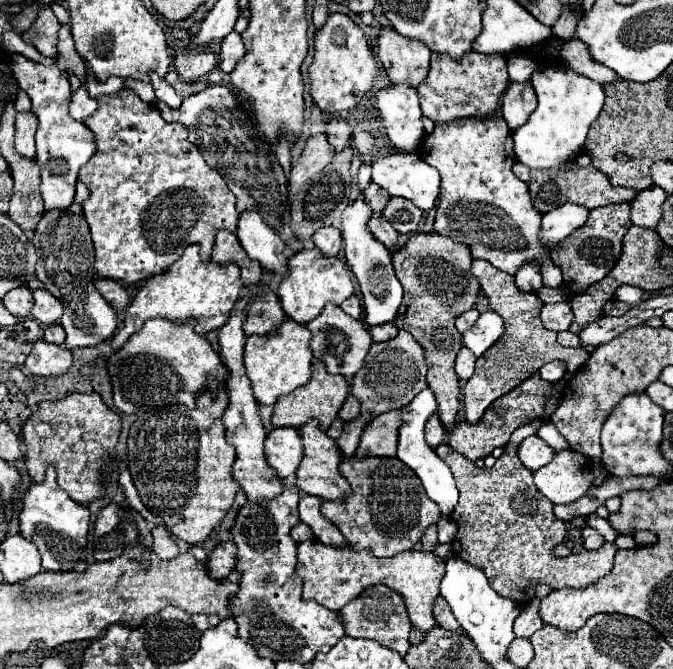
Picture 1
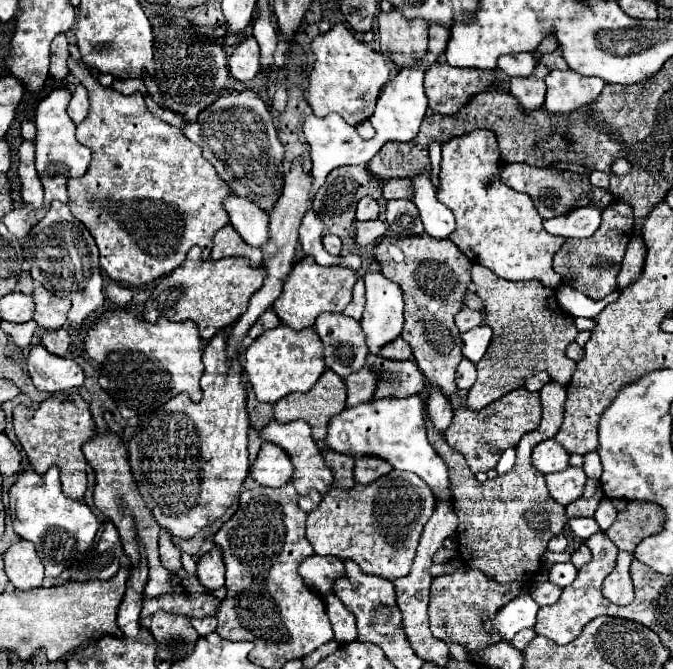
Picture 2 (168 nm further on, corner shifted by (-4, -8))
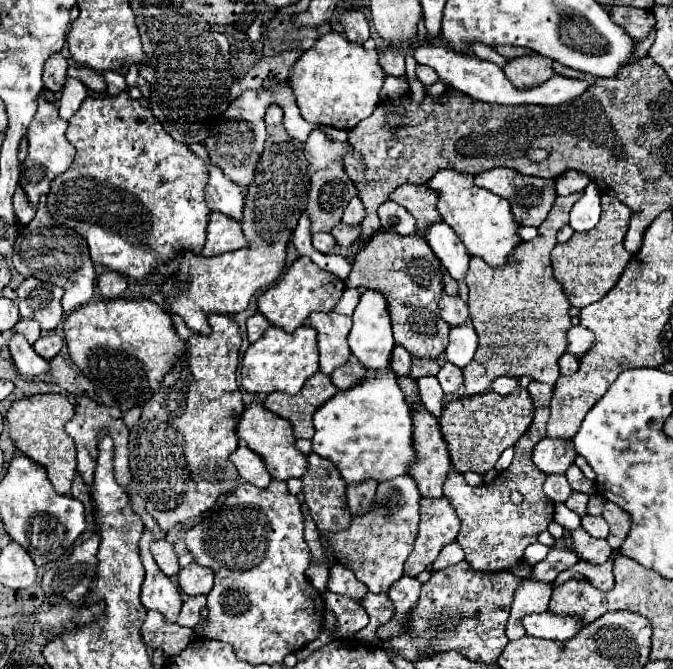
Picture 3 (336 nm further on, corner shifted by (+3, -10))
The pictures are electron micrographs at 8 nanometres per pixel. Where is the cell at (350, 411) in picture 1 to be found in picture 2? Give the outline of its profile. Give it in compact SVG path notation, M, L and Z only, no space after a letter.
M365 364L365 368L361 368L361 372L355 372L351 376L345 378L345 386L347 386L347 408L353 408L357 404L363 404L367 400L373 398L375 388L379 382L379 374Z

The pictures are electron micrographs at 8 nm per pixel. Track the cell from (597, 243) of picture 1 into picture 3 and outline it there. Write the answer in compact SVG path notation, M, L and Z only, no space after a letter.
M602 198L602 218L586 234L574 234L568 242L556 244L552 250L552 268L554 278L562 284L564 294L574 308L584 308L602 300L618 282L620 274L624 272L628 260L632 258L630 252L624 250L624 236L630 222L630 208L616 198Z

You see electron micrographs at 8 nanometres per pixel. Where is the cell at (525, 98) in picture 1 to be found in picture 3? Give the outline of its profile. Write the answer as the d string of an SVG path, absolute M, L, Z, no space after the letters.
M534 54L510 60L504 66L504 74L516 88L526 88L544 84L554 74L554 70L552 70L552 60Z

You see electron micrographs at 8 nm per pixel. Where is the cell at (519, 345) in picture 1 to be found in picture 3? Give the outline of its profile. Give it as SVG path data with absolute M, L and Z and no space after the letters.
M572 194L572 196L558 196L548 218L540 224L538 236L530 242L522 242L518 246L518 254L514 254L514 262L510 266L504 266L502 270L490 270L480 258L470 258L470 268L466 274L466 284L470 288L470 320L474 324L474 330L478 332L478 350L468 366L464 366L464 388L466 396L482 394L488 392L492 382L500 376L514 376L522 378L528 376L532 380L544 382L554 386L556 380L560 378L560 368L558 368L558 358L566 352L568 348L568 338L566 330L570 330L572 322L568 316L568 300L562 292L562 286L554 280L552 276L552 266L550 266L550 252L556 246L556 232L568 224L568 212L570 208L580 200L582 194Z

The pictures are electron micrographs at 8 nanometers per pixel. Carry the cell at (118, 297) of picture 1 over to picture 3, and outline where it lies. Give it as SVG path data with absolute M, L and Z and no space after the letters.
M104 272L98 278L98 292L104 300L116 300L126 290L126 278L118 272Z

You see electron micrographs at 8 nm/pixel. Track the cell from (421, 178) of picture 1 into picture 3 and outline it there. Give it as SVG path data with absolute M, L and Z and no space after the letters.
M446 222L430 224L424 230L424 238L454 280L460 280L466 276L470 256L466 254L466 248L462 246L456 232Z

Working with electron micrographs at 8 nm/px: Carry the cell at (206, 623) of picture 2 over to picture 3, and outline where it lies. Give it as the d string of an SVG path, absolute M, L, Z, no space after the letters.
M192 596L182 604L182 612L178 616L178 624L180 626L188 626L194 628L200 622L200 610L206 604L206 596Z

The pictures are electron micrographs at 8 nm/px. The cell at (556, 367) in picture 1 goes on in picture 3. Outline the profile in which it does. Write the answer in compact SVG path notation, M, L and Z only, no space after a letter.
M502 376L502 378L494 380L492 390L494 390L494 392L498 392L498 394L502 394L502 396L506 396L506 394L510 394L512 390L516 390L518 386L520 386L520 380L518 380L518 378L508 378L508 376Z

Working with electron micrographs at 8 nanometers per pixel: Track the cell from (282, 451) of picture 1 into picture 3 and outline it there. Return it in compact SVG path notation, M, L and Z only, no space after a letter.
M238 446L238 450L230 456L232 464L236 466L242 482L254 484L258 488L266 488L272 480L266 462L262 460L262 456L258 456L256 452L252 452L248 446Z

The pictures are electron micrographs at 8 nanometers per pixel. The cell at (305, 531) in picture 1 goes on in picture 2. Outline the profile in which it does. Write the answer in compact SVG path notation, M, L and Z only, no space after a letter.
M391 470L373 484L355 486L349 492L331 488L321 504L309 512L307 540L321 556L349 558L357 562L365 574L393 582L411 570L423 526L431 518L433 508L433 492L417 474Z

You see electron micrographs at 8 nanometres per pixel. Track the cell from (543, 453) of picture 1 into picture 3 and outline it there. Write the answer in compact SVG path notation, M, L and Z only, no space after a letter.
M542 438L532 452L532 462L544 474L564 474L576 458L574 444L570 440Z

